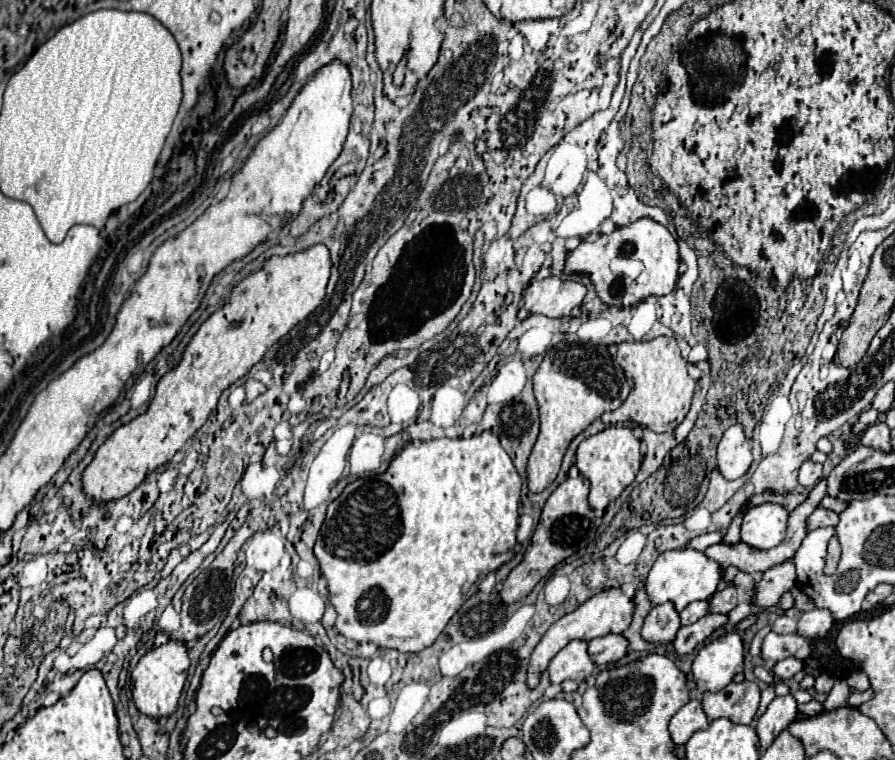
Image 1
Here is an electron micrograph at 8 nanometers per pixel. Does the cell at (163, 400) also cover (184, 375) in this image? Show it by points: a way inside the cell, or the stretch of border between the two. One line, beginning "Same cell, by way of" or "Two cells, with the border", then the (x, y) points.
Same cell, by way of (170, 388)

